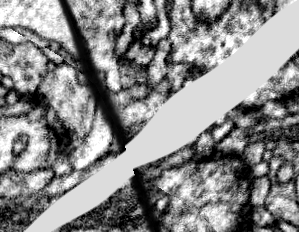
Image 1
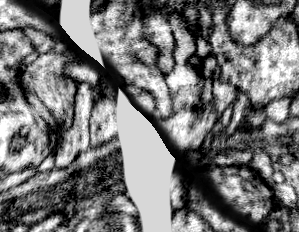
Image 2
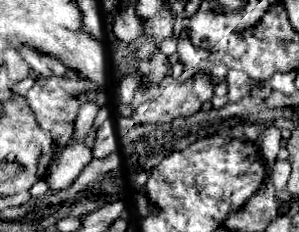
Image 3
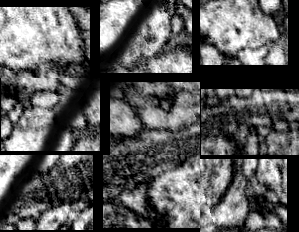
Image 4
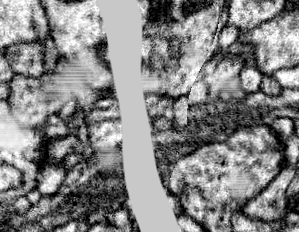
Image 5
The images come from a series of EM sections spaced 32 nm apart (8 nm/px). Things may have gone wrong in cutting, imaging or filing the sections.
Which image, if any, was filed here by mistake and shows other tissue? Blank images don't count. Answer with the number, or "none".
none

